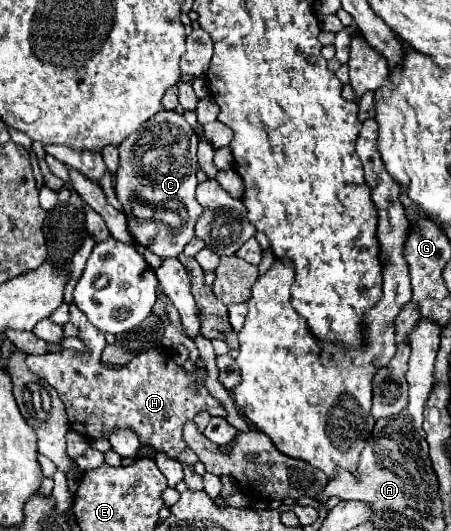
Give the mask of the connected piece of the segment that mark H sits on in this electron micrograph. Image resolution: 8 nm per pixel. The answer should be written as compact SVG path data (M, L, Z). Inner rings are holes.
M70 304L70 322L78 328L78 338L86 344L86 352L62 350L56 354L26 356L26 366L38 378L56 388L66 406L70 428L88 440L110 438L114 430L132 430L142 446L152 446L170 458L178 458L186 448L182 440L182 426L198 412L208 410L212 416L220 414L218 402L204 390L202 372L186 374L168 350L152 348L134 356L126 366L106 366L100 360L104 350L104 334L88 322L88 318ZM200 380L200 394L192 394L188 386Z

